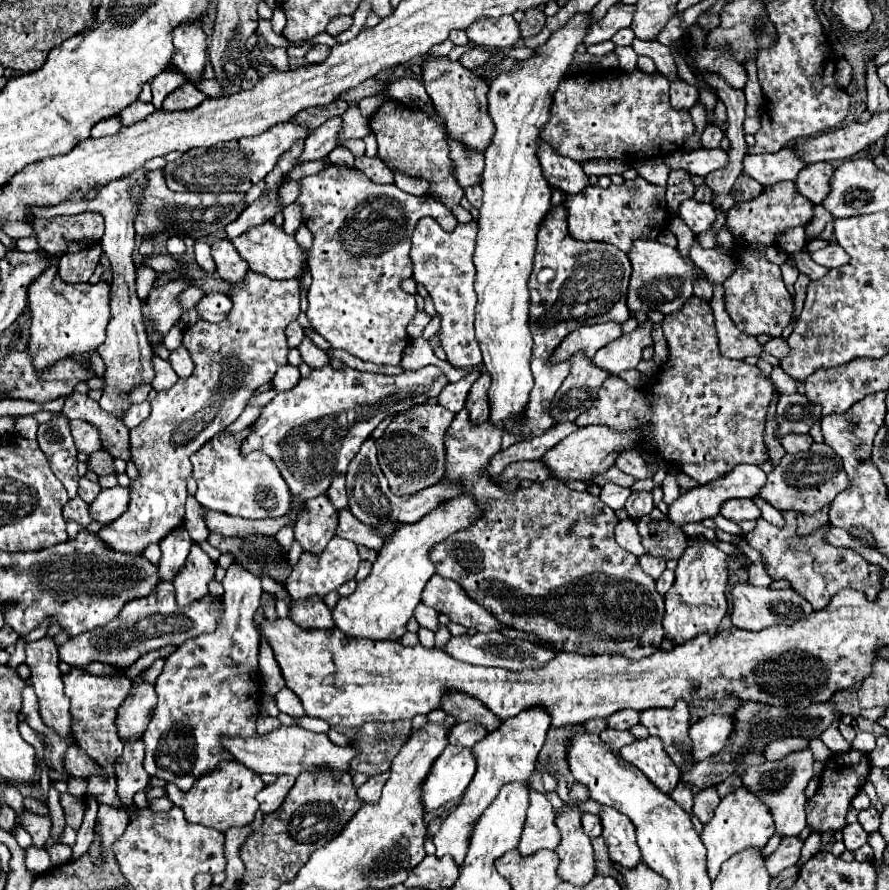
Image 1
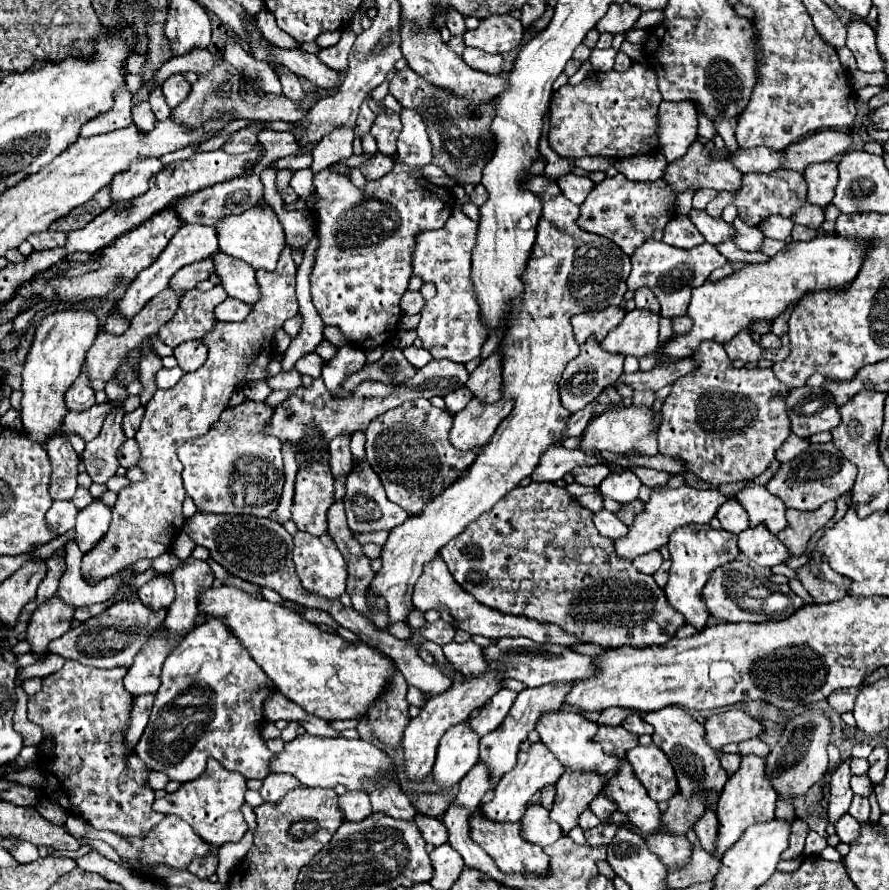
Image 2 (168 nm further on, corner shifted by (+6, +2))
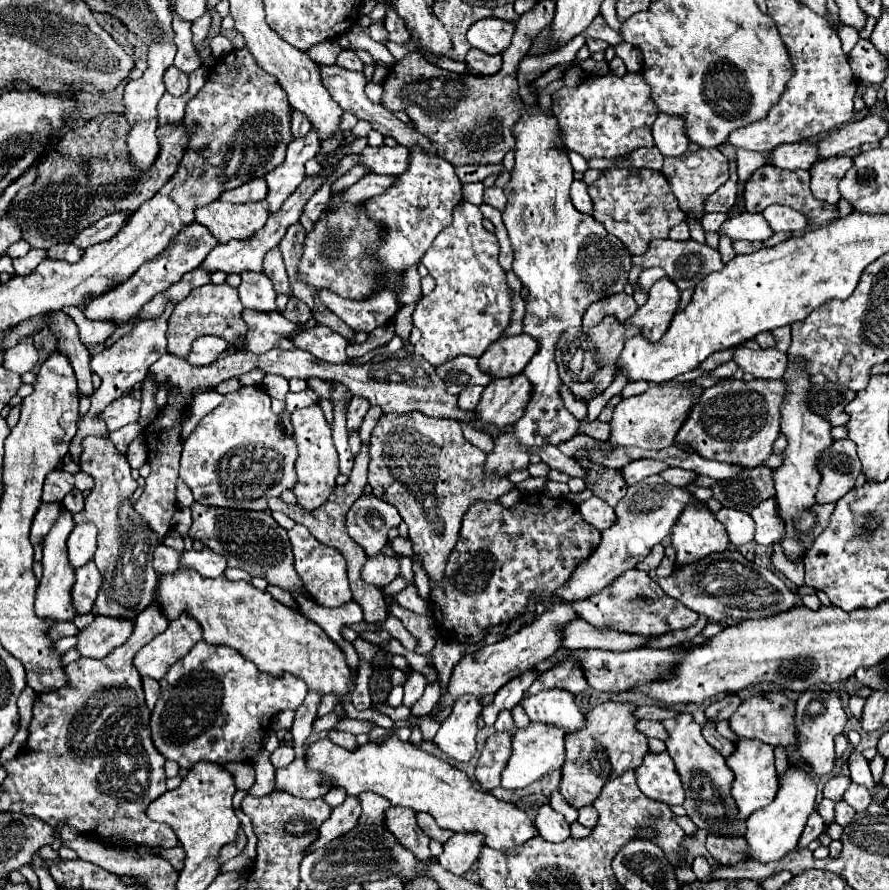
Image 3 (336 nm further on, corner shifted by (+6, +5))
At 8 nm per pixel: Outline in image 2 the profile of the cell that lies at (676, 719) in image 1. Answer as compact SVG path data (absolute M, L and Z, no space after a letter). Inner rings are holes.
M669 707L669 709L659 709L657 713L643 713L641 715L649 725L655 727L653 733L653 743L669 757L673 763L677 783L679 783L679 793L685 799L691 797L703 797L705 807L715 807L719 801L719 795L723 791L723 785L727 783L729 775L721 767L717 759L717 751L711 749L705 743L705 727L693 719L685 709L681 707Z

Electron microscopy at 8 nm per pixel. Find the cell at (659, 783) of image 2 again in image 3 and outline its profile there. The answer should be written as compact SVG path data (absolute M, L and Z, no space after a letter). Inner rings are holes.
M649 752L643 758L643 764L635 770L635 776L645 796L657 802L665 802L669 806L683 804L685 794L683 794L681 778L667 752L659 752L659 754Z

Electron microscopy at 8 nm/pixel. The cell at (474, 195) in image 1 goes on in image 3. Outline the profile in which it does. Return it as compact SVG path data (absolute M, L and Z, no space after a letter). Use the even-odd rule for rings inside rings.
M491 186L491 188L485 188L485 192L483 192L483 202L485 204L491 204L491 206L495 206L497 210L505 210L505 204L507 204L507 198L505 198L505 194L503 194L503 190L501 188L497 188L497 186Z

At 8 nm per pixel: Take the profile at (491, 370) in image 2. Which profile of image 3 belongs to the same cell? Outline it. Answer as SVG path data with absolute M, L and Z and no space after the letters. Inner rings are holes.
M527 334L499 338L479 358L479 366L481 370L485 370L485 374L493 378L519 376L527 366L529 358L535 354L535 350L537 350L537 342Z

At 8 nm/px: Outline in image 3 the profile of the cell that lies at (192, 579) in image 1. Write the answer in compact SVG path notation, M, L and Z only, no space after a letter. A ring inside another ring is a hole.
M181 614L181 618L169 622L165 632L157 634L149 644L145 644L137 652L133 666L141 676L161 680L167 674L169 666L183 658L199 640L199 622L195 622L195 618L189 618L187 614Z

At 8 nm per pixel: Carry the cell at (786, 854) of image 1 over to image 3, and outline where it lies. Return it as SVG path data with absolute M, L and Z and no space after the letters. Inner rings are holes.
M813 812L813 814L809 816L809 820L807 820L807 826L805 826L801 838L799 838L799 846L805 846L805 848L807 848L813 840L817 840L817 836L819 836L823 830L825 830L825 824L823 824L821 816L819 816L817 812Z

